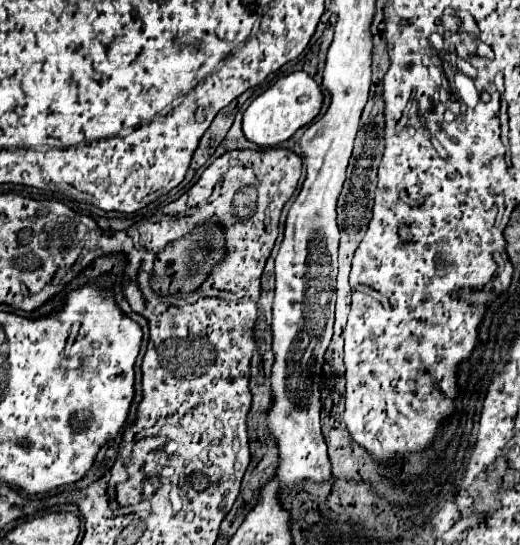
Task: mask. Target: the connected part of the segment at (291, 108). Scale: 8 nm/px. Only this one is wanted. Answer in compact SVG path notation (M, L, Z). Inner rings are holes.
M293 72L279 78L269 90L259 94L243 114L243 132L245 138L255 142L261 148L277 146L289 140L299 128L315 120L323 106L321 86L307 72Z

